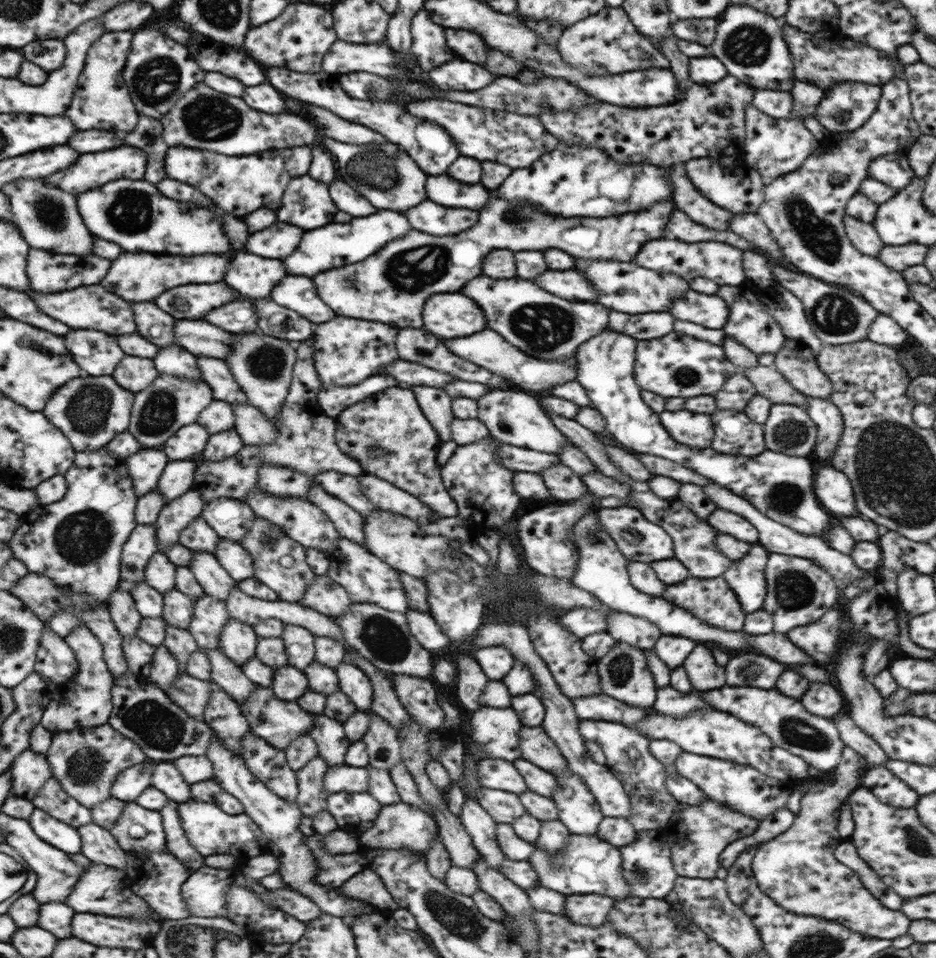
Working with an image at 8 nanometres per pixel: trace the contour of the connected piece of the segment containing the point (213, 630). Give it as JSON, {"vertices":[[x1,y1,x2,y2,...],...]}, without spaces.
{"vertices":[[204,594,195,602,192,620,187,629,194,636,200,652,207,655,208,650,220,650,219,634,229,618,223,600]]}

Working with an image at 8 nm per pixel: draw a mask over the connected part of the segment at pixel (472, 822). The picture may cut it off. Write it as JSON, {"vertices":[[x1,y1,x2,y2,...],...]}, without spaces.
{"vertices":[[465,796,459,819,462,821,465,831,471,836,473,845,479,854,486,859,488,866,499,871,505,854,498,846,496,822,492,816,479,805,476,799]]}

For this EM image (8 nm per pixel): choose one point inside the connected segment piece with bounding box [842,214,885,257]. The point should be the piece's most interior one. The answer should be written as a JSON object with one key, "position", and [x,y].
{"position":[863,236]}

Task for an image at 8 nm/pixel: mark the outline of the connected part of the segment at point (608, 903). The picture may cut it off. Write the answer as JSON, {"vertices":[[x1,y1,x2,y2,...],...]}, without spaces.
{"vertices":[[599,894,567,895,565,898,565,916,574,924,598,927,606,922,615,899]]}

